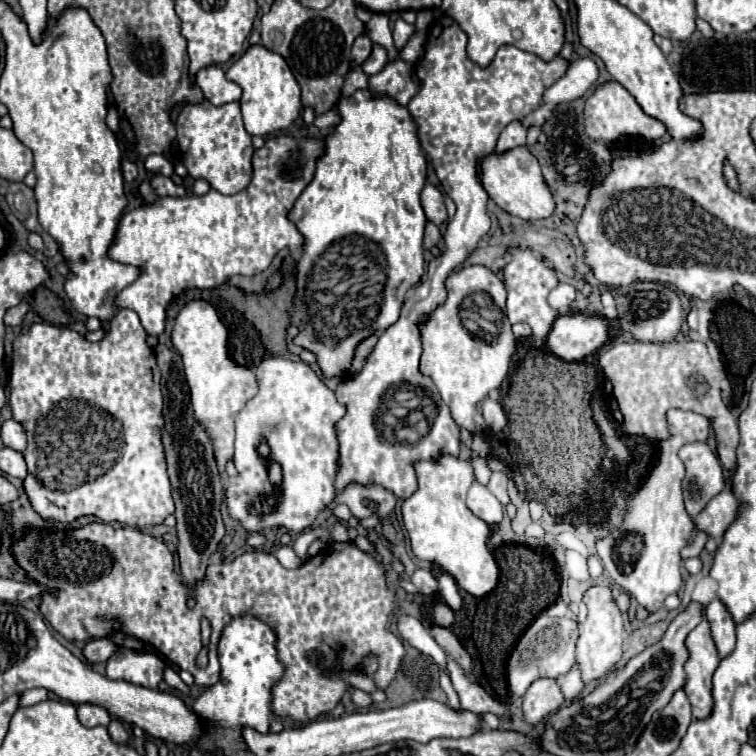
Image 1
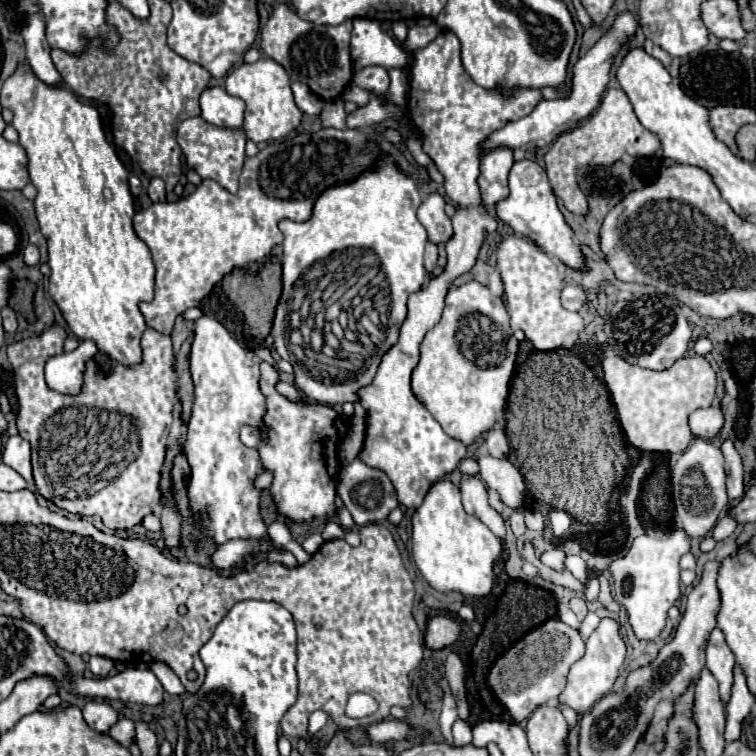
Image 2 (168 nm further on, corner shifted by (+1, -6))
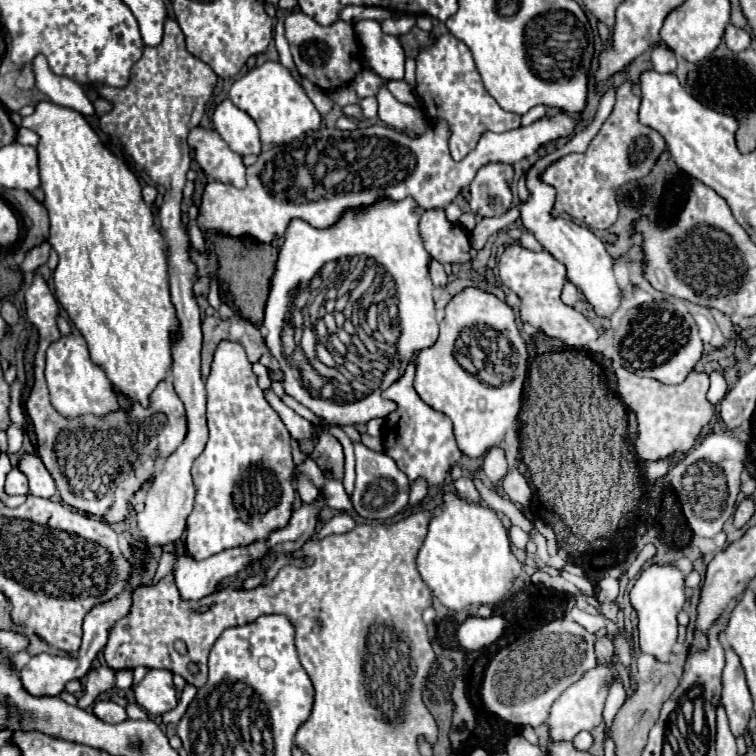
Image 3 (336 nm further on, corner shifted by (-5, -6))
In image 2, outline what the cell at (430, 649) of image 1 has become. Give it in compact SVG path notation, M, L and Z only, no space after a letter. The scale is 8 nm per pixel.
M446 694L442 714L440 714L440 730L442 730L442 736L446 738L448 746L452 746L452 724L454 722L456 722L456 702L450 694Z

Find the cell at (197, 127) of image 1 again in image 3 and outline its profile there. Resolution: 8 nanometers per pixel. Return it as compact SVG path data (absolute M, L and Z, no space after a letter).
M196 126L188 134L188 146L194 150L198 166L210 180L220 180L236 188L246 186L246 166L242 156L232 152L214 128Z

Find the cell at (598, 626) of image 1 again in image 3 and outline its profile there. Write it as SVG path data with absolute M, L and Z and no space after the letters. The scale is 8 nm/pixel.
M608 662L598 664L596 668L584 672L584 676L580 676L580 680L576 684L572 684L554 704L550 710L550 718L548 718L548 730L550 730L550 738L552 740L574 740L574 736L580 730L592 730L602 722L602 710L604 710L604 702L606 696L610 692L610 682L612 682L612 666Z

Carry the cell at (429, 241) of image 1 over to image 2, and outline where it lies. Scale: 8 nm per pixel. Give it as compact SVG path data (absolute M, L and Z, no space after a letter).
M426 244L426 254L424 254L424 266L426 266L426 270L428 270L428 274L432 274L434 272L434 268L436 268L436 260L438 260L438 248L434 246L434 244Z

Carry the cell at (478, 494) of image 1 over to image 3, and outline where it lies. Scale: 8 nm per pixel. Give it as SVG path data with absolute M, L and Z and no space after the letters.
M462 476L460 480L454 482L454 488L458 492L458 496L466 502L472 502L472 504L482 504L482 498L480 498L480 492L476 490L474 486L474 480L468 478L468 476Z

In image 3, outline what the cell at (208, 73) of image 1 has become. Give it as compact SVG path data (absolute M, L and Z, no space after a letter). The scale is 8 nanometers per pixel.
M222 100L212 114L214 128L224 138L224 142L240 156L260 154L260 138L256 122L232 100Z

